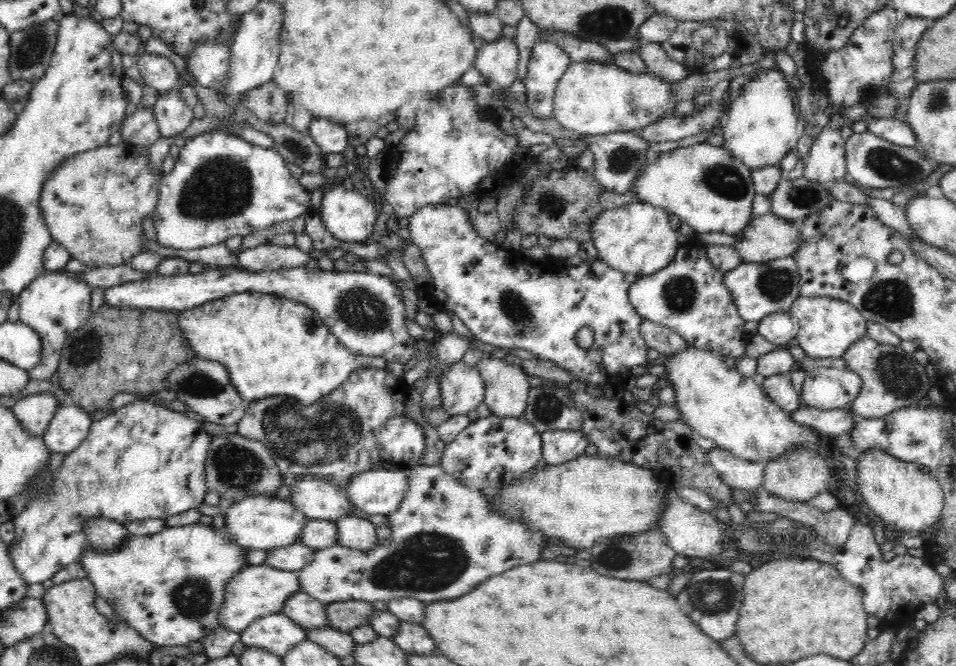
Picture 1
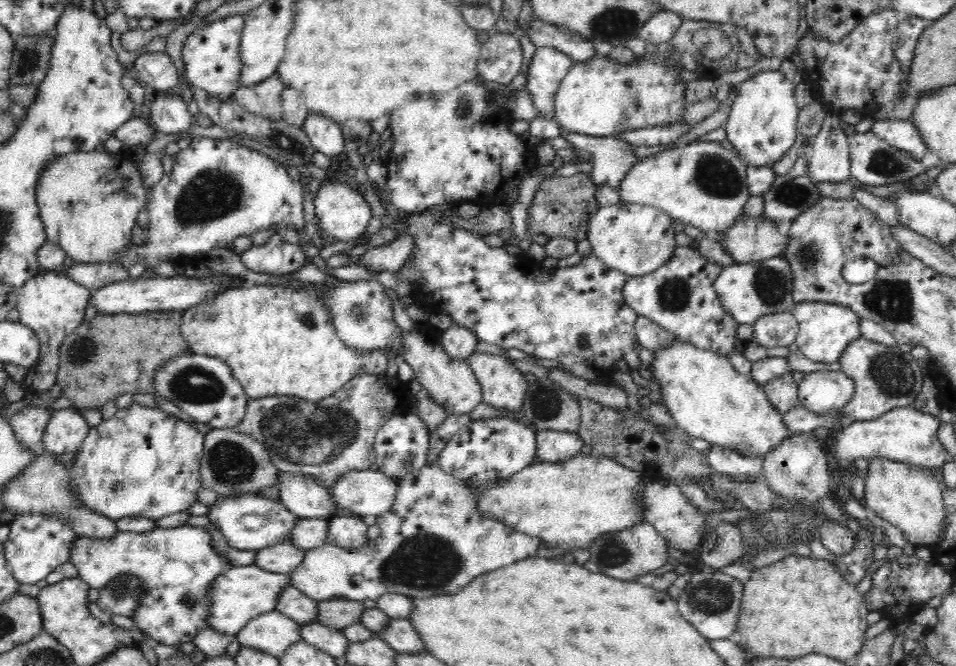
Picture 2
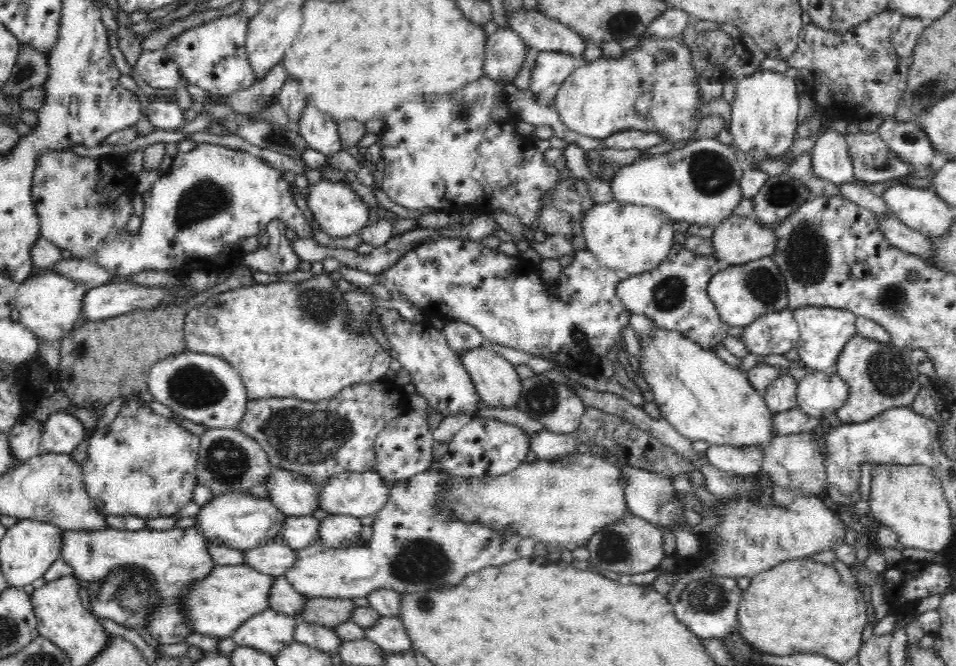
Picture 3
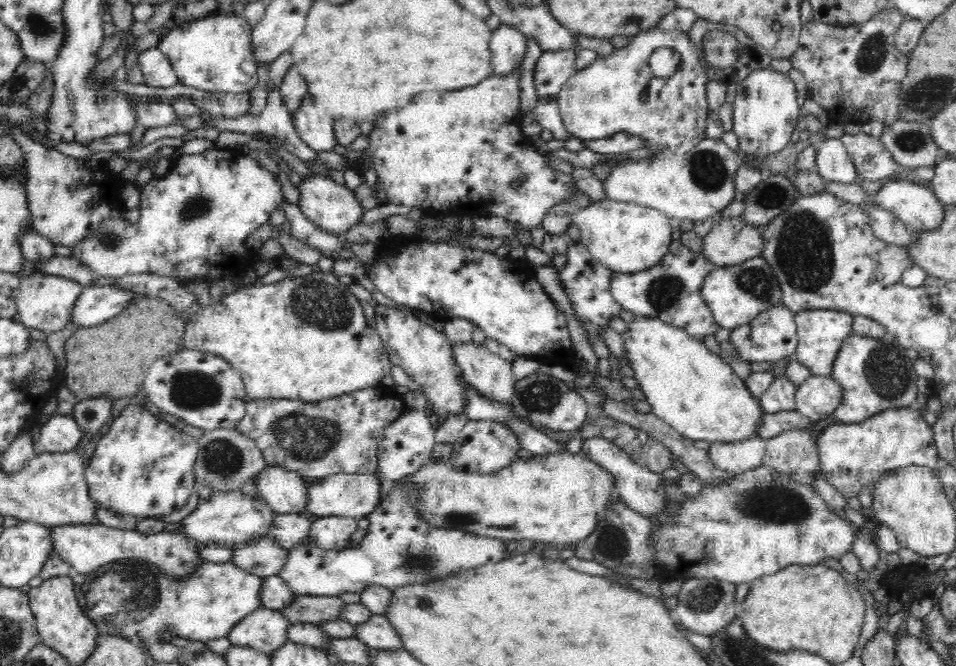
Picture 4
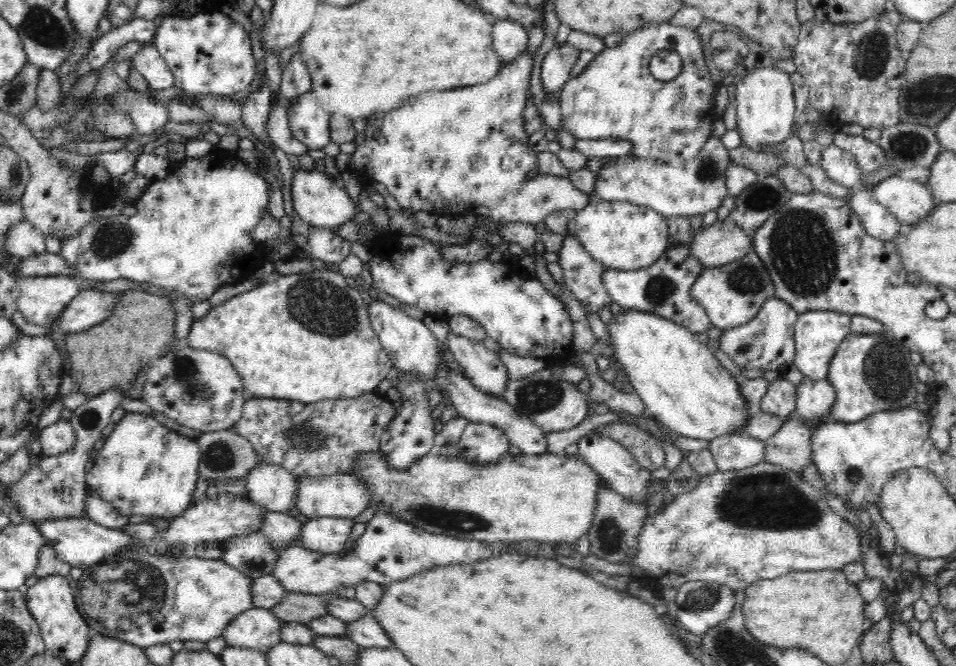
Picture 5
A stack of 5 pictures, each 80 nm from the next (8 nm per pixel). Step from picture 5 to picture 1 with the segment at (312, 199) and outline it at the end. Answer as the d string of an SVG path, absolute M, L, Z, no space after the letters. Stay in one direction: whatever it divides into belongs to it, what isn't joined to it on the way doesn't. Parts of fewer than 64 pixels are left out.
M331 184L324 188L321 209L317 211L328 233L332 233L338 241L364 242L374 233L380 207L372 203L366 195L357 190L348 190L342 184Z

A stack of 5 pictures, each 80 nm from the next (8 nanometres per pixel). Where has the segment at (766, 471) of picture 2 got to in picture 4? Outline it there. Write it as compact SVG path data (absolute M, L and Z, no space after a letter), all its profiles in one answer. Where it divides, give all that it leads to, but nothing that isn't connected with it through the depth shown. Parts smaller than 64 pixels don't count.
M790 430L767 439L763 464L784 472L792 481L812 485L819 454L808 430Z

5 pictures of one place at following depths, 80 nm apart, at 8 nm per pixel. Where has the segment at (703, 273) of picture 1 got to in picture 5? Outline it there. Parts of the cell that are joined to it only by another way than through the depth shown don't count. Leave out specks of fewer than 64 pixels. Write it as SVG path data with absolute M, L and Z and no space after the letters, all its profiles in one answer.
M678 242L677 246L667 250L655 264L646 268L620 270L605 267L604 287L611 299L624 309L660 315L690 332L703 333L714 326L704 307L691 298L691 290L705 268L700 261L694 259L688 246Z

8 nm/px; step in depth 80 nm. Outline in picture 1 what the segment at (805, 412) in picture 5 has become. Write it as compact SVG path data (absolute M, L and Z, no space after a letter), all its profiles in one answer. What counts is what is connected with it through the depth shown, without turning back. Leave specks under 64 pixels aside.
M816 367L806 372L801 394L808 407L832 410L850 404L860 387L861 380L853 370Z

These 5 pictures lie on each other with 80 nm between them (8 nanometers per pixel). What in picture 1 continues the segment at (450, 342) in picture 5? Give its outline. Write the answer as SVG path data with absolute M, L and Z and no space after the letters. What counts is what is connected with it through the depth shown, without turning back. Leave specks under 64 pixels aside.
M501 354L484 358L475 366L485 384L484 404L500 417L521 417L526 410L531 389L528 374L508 365Z

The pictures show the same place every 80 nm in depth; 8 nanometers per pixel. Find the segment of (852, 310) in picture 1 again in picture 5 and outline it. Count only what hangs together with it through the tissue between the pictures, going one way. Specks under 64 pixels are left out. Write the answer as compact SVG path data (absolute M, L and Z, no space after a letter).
M810 310L799 313L795 324L796 368L810 380L827 378L829 366L841 342L851 333L851 314L831 310Z

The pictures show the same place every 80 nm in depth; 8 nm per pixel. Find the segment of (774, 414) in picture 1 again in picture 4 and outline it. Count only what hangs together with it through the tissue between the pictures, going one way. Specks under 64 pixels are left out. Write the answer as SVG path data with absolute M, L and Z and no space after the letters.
M635 316L633 322L628 325L628 329L625 332L620 333L624 343L624 350L626 351L625 357L630 361L630 366L634 370L634 377L637 380L640 390L644 392L646 396L646 402L651 406L651 413L656 415L658 418L667 422L673 429L676 429L678 433L683 434L686 438L695 440L706 440L708 442L724 441L724 442L734 442L741 441L744 439L749 439L757 436L757 430L760 421L763 419L765 412L761 409L760 399L756 400L752 393L746 388L744 381L732 371L732 368L725 363L719 356L710 352L706 348L704 342L700 339L688 335L684 329L680 327L668 325L660 321L658 318L650 317L638 317Z

